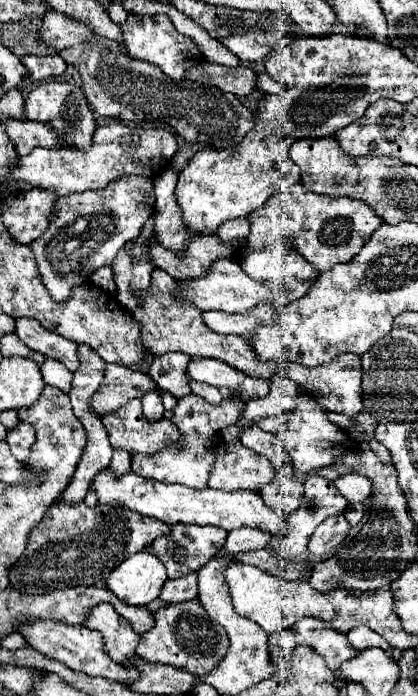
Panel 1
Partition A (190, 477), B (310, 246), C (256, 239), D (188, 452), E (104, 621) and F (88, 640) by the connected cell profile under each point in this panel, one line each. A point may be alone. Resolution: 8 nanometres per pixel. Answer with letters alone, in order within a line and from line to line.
A D
B C
E
F

